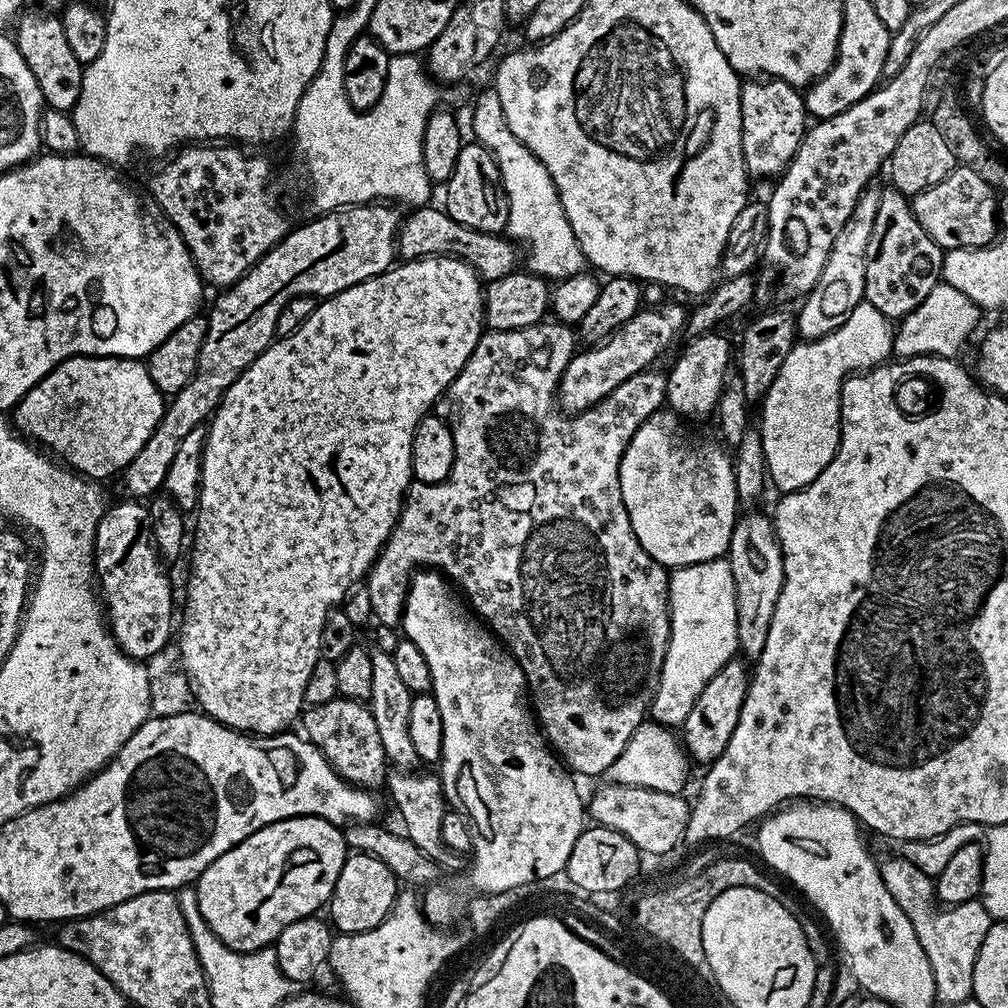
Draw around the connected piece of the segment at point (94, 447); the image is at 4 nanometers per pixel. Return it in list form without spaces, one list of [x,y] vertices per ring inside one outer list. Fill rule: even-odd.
[[[71,356],[69,360],[62,361],[55,370],[47,372],[46,375],[18,401],[14,409],[14,415],[16,415],[16,420],[14,416],[14,424],[25,437],[32,438],[32,435],[36,435],[37,438],[35,437],[35,439],[37,441],[45,440],[45,442],[53,448],[51,451],[55,453],[57,457],[64,456],[60,458],[62,458],[63,463],[67,465],[67,467],[83,474],[85,477],[91,478],[93,481],[104,482],[107,476],[112,476],[115,472],[116,475],[123,473],[124,468],[134,458],[134,454],[138,454],[138,450],[142,450],[142,446],[146,446],[146,438],[150,438],[150,434],[154,434],[154,430],[160,425],[160,419],[164,417],[165,407],[165,397],[154,386],[147,367],[145,367],[139,359],[121,358],[118,356]],[[84,455],[88,455],[92,460],[80,460],[80,456]]]

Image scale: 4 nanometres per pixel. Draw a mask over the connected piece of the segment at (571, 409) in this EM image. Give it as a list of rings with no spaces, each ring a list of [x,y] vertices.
[[[661,303],[648,306],[634,314],[630,322],[617,328],[607,340],[577,351],[566,366],[560,379],[558,403],[565,413],[575,414],[593,408],[605,400],[622,382],[634,378],[634,374],[649,371],[652,362],[685,331],[686,308],[680,304]]]

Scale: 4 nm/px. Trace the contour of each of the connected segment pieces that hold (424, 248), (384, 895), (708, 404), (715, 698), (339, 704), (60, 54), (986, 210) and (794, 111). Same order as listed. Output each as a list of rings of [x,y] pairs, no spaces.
[[[413,207],[409,211],[412,213],[401,219],[400,231],[396,234],[396,251],[401,261],[421,260],[427,256],[454,256],[465,260],[484,282],[506,278],[506,274],[517,271],[518,248],[507,235],[470,230],[470,226],[454,222],[454,218],[450,218],[443,207],[432,207]]]
[[[353,851],[344,857],[344,865],[332,891],[331,923],[335,931],[340,934],[374,930],[374,926],[378,926],[387,918],[388,911],[392,909],[392,903],[396,901],[397,895],[398,879],[391,872],[390,866],[368,853]]]
[[[715,331],[705,333],[696,339],[689,339],[684,348],[684,353],[672,364],[672,369],[667,369],[668,395],[666,404],[671,411],[681,418],[689,421],[700,420],[717,411],[720,395],[724,389],[724,379],[730,375],[731,366],[734,364],[734,348],[728,345],[724,336],[716,336]]]
[[[733,658],[718,670],[718,674],[714,674],[714,678],[710,678],[710,682],[706,682],[706,686],[702,686],[702,694],[698,694],[682,725],[682,744],[693,761],[701,760],[704,766],[708,766],[720,757],[722,750],[726,750],[726,742],[730,742],[730,734],[734,734],[734,726],[738,726],[749,679],[749,665],[743,659]]]
[[[337,698],[303,713],[303,735],[311,740],[320,753],[332,764],[332,769],[343,780],[365,790],[376,790],[386,780],[386,761],[382,750],[382,738],[372,717],[371,707],[359,700]]]
[[[43,11],[26,12],[14,24],[14,39],[18,50],[38,82],[45,105],[49,109],[67,113],[76,104],[82,90],[85,65],[80,64],[78,58],[74,58],[74,50],[70,50],[66,43],[64,25],[59,15],[45,14]]]
[[[958,166],[946,174],[938,186],[930,186],[930,190],[922,190],[911,197],[910,203],[914,218],[918,218],[918,226],[922,226],[940,248],[984,248],[998,235],[996,196],[997,189],[974,174],[974,170]]]
[[[752,78],[747,82],[740,85],[740,109],[742,110],[742,154],[744,155],[744,165],[748,171],[749,177],[753,181],[756,180],[768,180],[779,177],[781,172],[785,172],[788,169],[788,163],[794,158],[794,154],[798,150],[798,146],[802,142],[804,133],[806,131],[806,113],[804,111],[804,98],[801,89],[796,88],[793,84],[787,84],[784,80],[778,80],[775,78]]]

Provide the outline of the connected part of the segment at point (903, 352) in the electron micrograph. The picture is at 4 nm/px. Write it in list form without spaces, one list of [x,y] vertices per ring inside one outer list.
[[[943,282],[934,286],[930,294],[926,294],[926,302],[910,314],[906,314],[895,325],[896,337],[892,340],[892,328],[888,317],[882,314],[882,310],[874,310],[868,300],[863,299],[860,304],[854,306],[854,310],[846,318],[844,324],[820,340],[805,340],[792,345],[790,354],[786,354],[786,362],[782,362],[782,370],[778,370],[778,378],[774,378],[774,386],[764,395],[762,409],[764,413],[760,416],[758,427],[764,457],[768,467],[768,480],[780,487],[781,493],[796,492],[799,488],[805,488],[834,458],[836,447],[840,444],[840,391],[844,380],[853,375],[857,370],[867,370],[876,367],[877,364],[885,363],[892,352],[892,348],[900,358],[909,356],[950,356],[959,357],[964,343],[972,336],[982,316],[982,309],[962,290],[954,290],[954,286]]]

